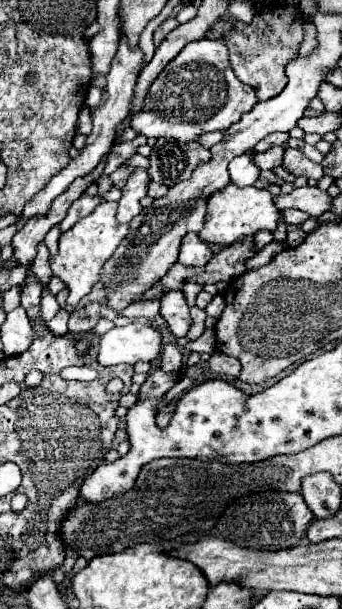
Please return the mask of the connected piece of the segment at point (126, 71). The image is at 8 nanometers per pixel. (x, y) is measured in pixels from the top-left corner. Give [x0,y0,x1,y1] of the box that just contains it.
[18,36,142,220]

